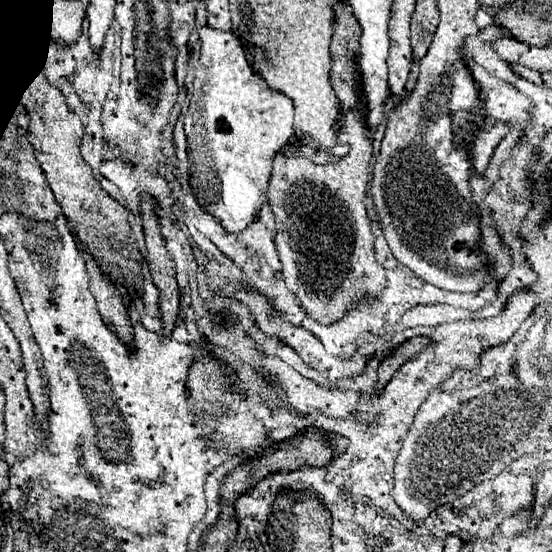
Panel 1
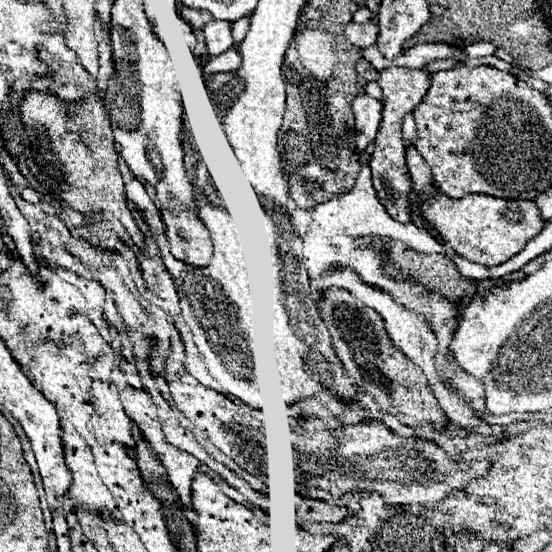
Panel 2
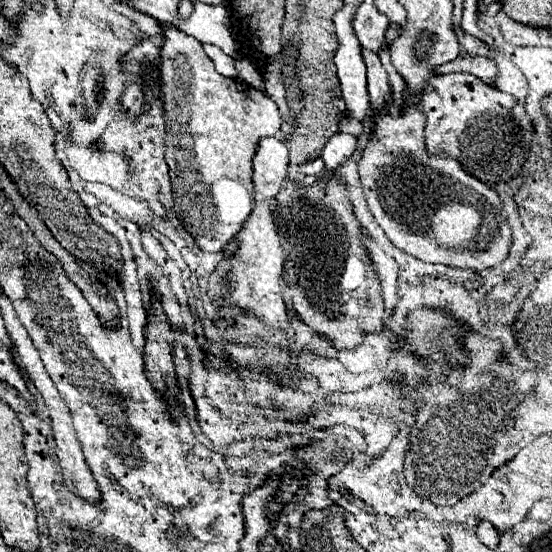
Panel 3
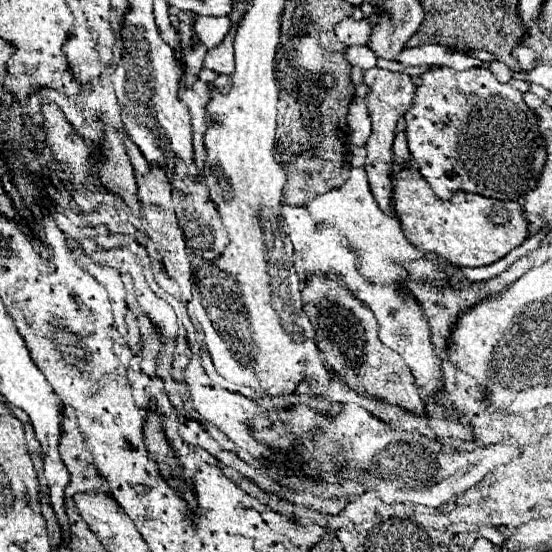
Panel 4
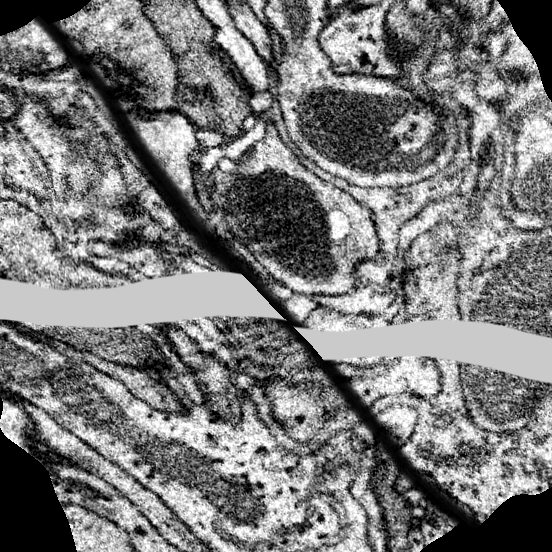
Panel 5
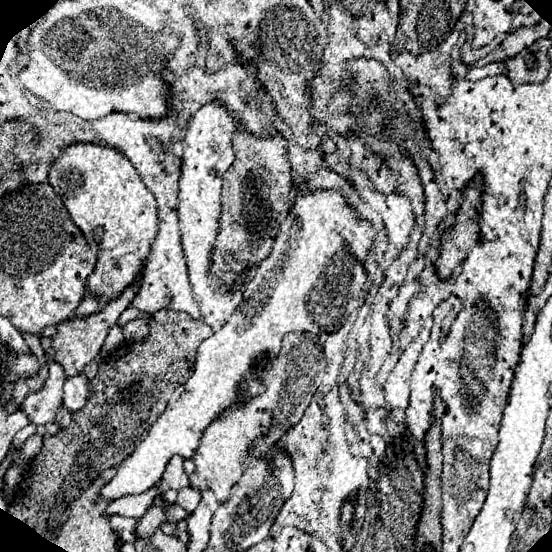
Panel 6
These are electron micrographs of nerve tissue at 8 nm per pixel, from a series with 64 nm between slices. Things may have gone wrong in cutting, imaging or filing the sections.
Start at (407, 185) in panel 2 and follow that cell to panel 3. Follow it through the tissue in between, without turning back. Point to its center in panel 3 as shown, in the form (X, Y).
(379, 84)

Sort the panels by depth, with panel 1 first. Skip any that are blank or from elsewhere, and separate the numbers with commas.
1, 5, 3, 6, 4, 2

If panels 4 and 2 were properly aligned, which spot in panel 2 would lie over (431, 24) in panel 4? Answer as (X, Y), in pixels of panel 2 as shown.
(440, 22)

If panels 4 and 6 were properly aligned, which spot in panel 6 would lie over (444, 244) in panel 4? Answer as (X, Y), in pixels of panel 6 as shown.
(127, 191)

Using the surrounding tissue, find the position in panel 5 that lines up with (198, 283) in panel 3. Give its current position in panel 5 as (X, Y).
(225, 323)

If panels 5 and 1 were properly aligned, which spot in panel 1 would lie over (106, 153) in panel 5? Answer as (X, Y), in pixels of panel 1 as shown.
(167, 104)

